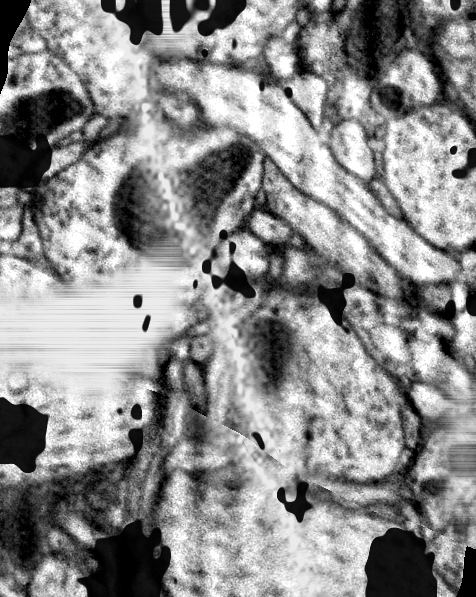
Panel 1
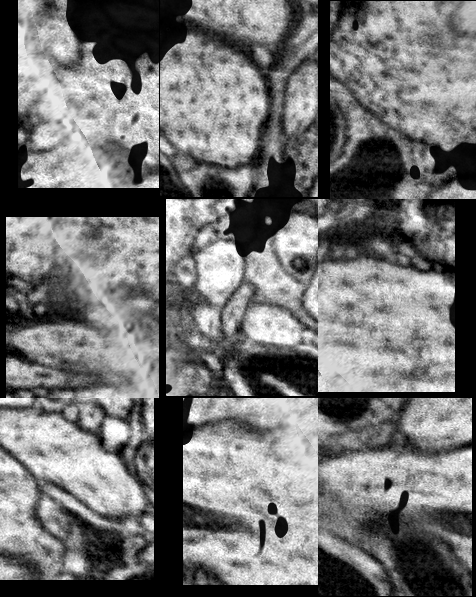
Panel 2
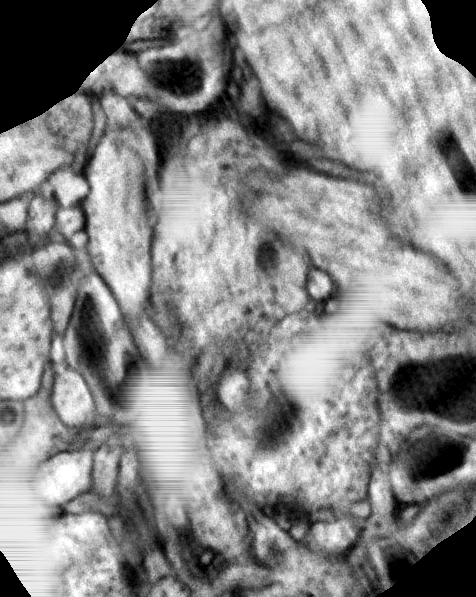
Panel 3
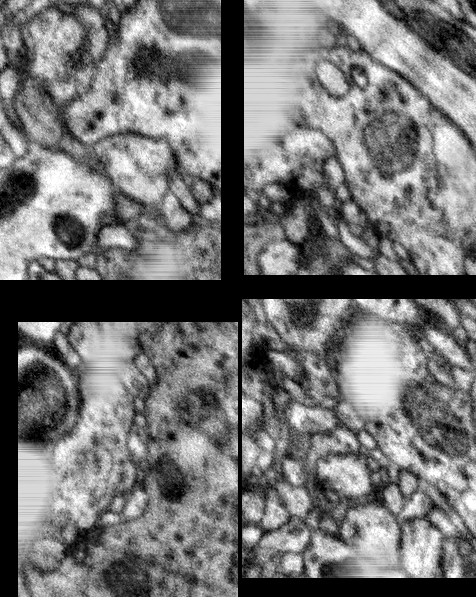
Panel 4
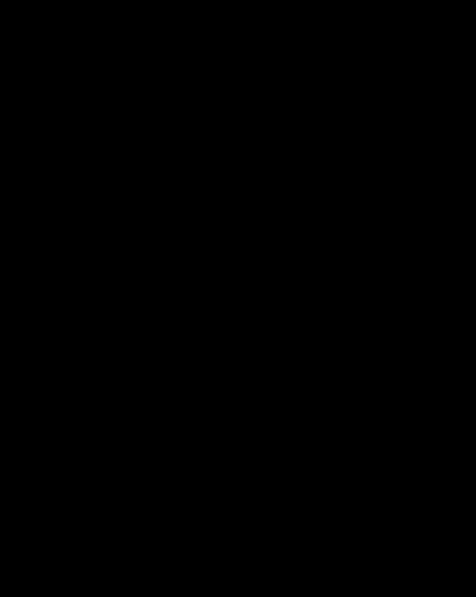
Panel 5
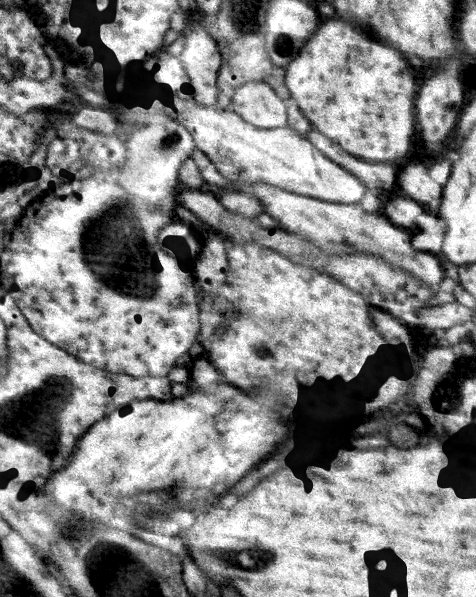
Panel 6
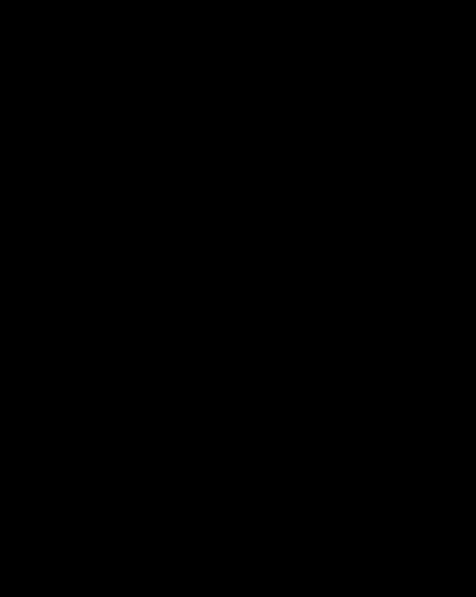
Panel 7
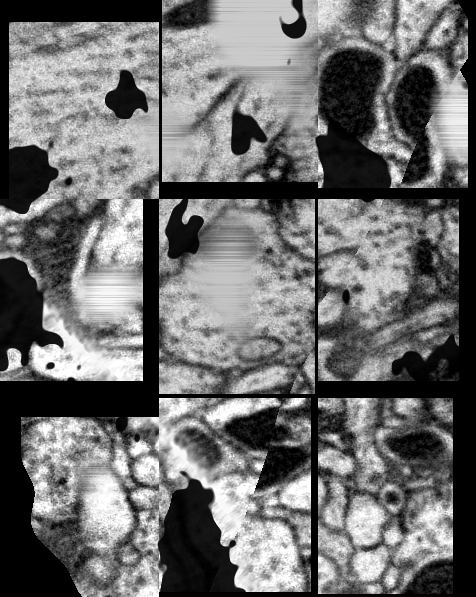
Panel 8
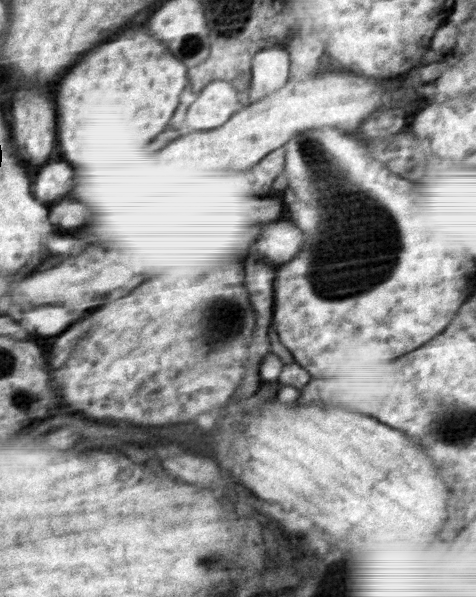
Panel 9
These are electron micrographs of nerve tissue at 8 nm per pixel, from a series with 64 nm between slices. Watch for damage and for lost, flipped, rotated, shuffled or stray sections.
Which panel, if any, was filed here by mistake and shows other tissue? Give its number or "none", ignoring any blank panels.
4

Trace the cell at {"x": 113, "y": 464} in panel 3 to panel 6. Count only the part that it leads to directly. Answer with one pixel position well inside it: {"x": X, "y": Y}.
{"x": 169, "y": 73}

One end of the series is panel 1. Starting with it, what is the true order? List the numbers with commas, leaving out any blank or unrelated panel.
1, 9, 6, 3, 2, 8

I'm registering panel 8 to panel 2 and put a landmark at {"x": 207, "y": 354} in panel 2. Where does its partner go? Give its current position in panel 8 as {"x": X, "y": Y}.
{"x": 335, "y": 439}

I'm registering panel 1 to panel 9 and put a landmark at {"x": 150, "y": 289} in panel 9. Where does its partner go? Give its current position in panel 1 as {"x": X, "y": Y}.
{"x": 346, "y": 339}

